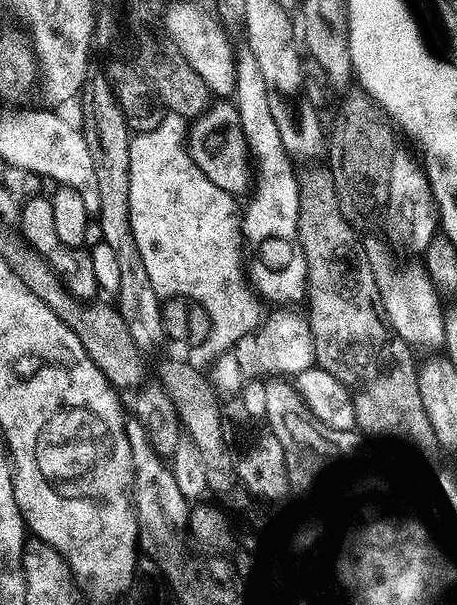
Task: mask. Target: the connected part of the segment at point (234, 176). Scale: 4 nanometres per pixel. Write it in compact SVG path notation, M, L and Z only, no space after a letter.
M213 100L187 126L187 149L191 160L211 183L234 196L251 186L251 159L246 151L243 128L237 107L229 100Z

